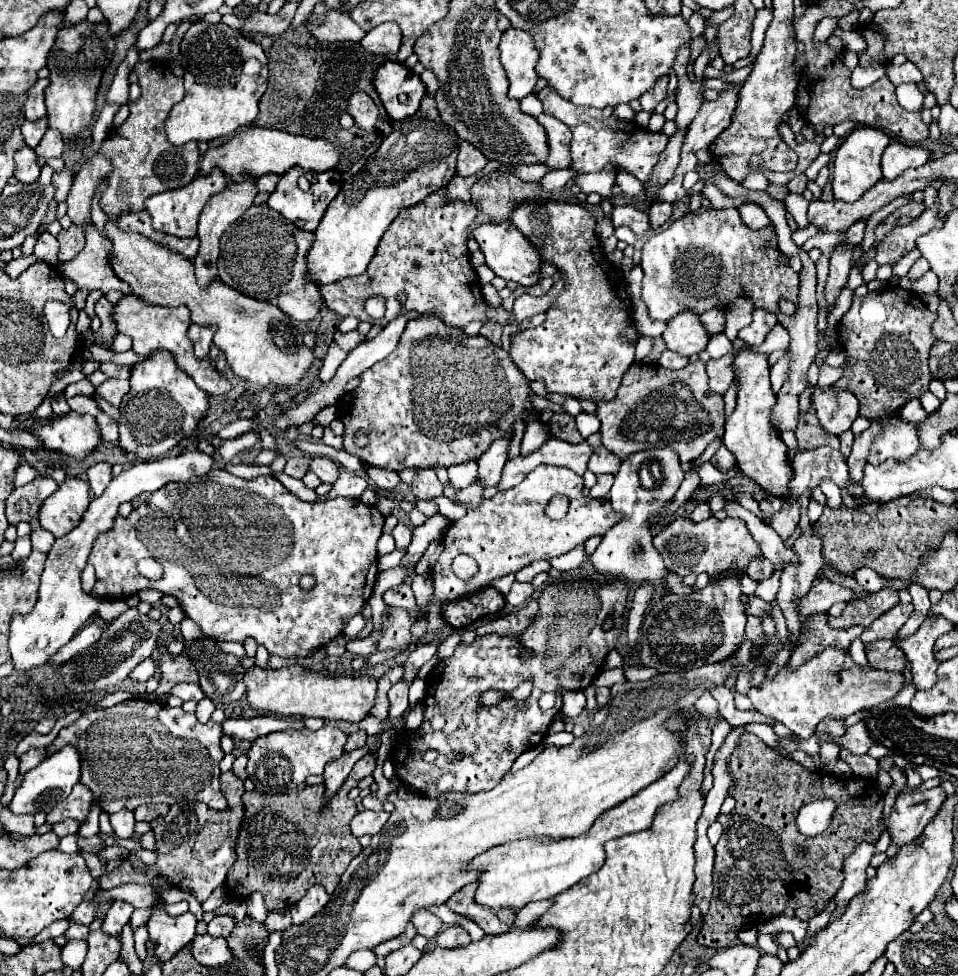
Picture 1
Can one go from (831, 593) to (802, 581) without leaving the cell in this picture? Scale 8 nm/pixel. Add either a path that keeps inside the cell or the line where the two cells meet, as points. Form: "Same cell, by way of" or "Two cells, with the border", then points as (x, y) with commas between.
Two cells, with the border (802, 618), (802, 615), (798, 610), (797, 601), (804, 600), (804, 598), (809, 594), (809, 591), (813, 588), (814, 582), (816, 582), (819, 578)

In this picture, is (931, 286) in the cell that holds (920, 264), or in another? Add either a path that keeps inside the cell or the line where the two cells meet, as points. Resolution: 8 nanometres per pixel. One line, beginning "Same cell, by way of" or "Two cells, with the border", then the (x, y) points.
Two cells, with the border (907, 276), (909, 277), (909, 279), (916, 281), (920, 278), (923, 278), (930, 270)

